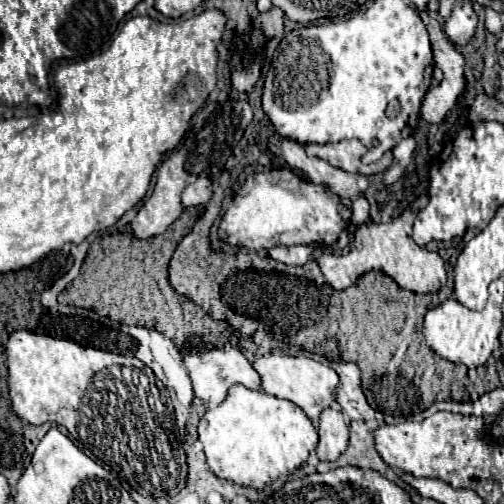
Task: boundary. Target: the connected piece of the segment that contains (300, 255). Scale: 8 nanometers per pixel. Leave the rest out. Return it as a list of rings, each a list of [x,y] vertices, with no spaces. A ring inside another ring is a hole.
[[[275,246],[269,250],[269,256],[289,266],[305,266],[311,260],[311,248],[309,246],[289,246],[289,248]]]

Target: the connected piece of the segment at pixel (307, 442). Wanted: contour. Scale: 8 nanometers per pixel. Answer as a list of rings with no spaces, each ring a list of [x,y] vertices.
[[[235,384],[227,398],[201,418],[199,440],[205,448],[209,470],[217,478],[263,492],[275,480],[301,468],[317,448],[319,438],[311,420],[293,402]]]

